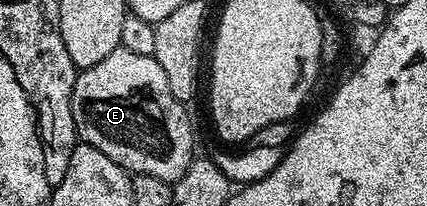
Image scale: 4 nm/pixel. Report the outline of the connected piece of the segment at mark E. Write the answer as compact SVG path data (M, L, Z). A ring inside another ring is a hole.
M120 45L110 52L106 60L98 60L90 68L79 71L76 75L74 92L72 93L72 111L76 125L76 137L85 146L98 148L98 152L106 152L114 164L118 164L129 175L145 174L158 180L175 184L192 163L192 122L188 119L185 103L178 101L170 92L170 84L166 84L166 72L162 72L162 64L152 56L138 56L138 52L130 52Z

